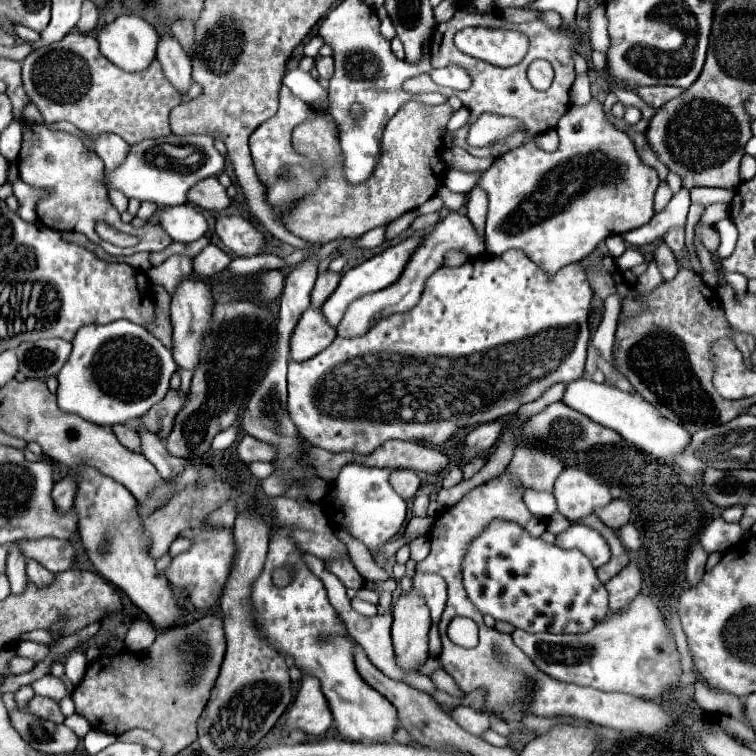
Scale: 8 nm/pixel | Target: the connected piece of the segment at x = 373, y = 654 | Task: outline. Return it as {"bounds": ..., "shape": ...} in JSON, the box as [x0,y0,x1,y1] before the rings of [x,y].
{"bounds":[302,554,436,692],"shape":[[[304,554],[302,560],[304,560],[304,564],[308,566],[308,570],[324,582],[324,588],[326,588],[326,592],[328,592],[328,600],[330,600],[330,604],[334,606],[334,610],[338,612],[340,620],[344,622],[348,634],[364,648],[364,652],[368,654],[370,662],[372,662],[380,672],[384,672],[388,678],[402,680],[402,682],[410,684],[412,688],[418,688],[418,690],[424,690],[424,692],[436,690],[434,684],[432,684],[432,680],[430,680],[428,676],[422,676],[422,674],[416,672],[416,670],[406,670],[406,668],[398,666],[396,654],[394,654],[394,646],[392,646],[392,636],[390,636],[390,626],[392,626],[392,614],[390,614],[390,612],[388,612],[388,614],[376,614],[376,616],[372,616],[372,618],[366,618],[366,616],[358,614],[358,612],[350,606],[350,600],[348,600],[348,596],[346,596],[344,584],[340,584],[340,580],[338,580],[336,576],[332,576],[332,574],[324,568],[324,560],[320,560],[320,558],[316,558],[316,556],[310,556],[310,554]]]}

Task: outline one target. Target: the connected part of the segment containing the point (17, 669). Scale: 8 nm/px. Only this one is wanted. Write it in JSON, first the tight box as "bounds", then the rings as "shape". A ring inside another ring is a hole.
{"bounds":[8,656,34,674],"shape":[[[14,656],[10,662],[8,662],[8,670],[12,674],[24,674],[24,672],[30,672],[34,668],[34,660],[30,658],[22,658],[22,656]]]}

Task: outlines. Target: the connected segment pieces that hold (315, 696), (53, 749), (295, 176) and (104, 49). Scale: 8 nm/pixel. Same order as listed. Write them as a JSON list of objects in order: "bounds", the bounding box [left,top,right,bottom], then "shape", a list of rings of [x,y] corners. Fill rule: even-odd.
[{"bounds":[286,674,334,736],"shape":[[[302,674],[302,688],[288,712],[286,728],[300,728],[306,734],[320,736],[332,726],[334,718],[330,706],[322,694],[320,680]]]},{"bounds":[12,685,78,754],"shape":[[[30,685],[22,686],[14,696],[16,710],[12,710],[12,726],[22,736],[22,740],[26,740],[38,752],[46,754],[70,754],[76,750],[78,736],[68,726],[64,726],[66,732],[58,732],[62,726],[56,726],[48,720],[38,720],[26,710],[28,702],[34,698],[34,690]]]},{"bounds":[250,86,320,210],"shape":[[[286,86],[280,88],[278,100],[280,100],[278,112],[272,118],[268,118],[266,122],[262,122],[252,132],[252,136],[250,136],[250,152],[252,152],[252,158],[254,158],[256,174],[258,174],[260,182],[266,188],[268,204],[272,204],[278,210],[284,210],[288,204],[292,204],[294,200],[300,200],[300,196],[304,196],[304,194],[308,194],[308,192],[312,192],[316,188],[316,180],[320,178],[320,172],[318,170],[310,172],[312,170],[310,162],[304,156],[300,156],[292,148],[292,142],[290,142],[292,130],[310,116],[308,104],[304,100],[296,98]]]},{"bounds":[96,14,160,72],"shape":[[[130,14],[100,26],[96,40],[102,56],[112,64],[126,68],[126,72],[140,72],[154,58],[160,36],[146,20]]]}]

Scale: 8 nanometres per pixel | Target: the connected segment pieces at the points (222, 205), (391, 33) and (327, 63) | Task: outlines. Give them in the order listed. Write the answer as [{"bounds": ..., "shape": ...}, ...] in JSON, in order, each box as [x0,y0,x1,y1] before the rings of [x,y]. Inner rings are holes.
[{"bounds":[188,176,232,210],"shape":[[[214,176],[194,186],[192,192],[188,192],[188,202],[196,204],[202,210],[226,210],[232,204],[226,188]]]},{"bounds":[378,10,395,40],"shape":[[[382,10],[382,12],[378,12],[378,16],[380,16],[380,20],[382,20],[382,34],[388,38],[388,40],[392,40],[395,37],[395,28],[392,20],[388,16],[388,12],[386,10]]]},{"bounds":[316,58,334,80],"shape":[[[318,58],[316,60],[316,70],[320,74],[320,78],[326,78],[330,80],[332,78],[332,72],[334,72],[334,66],[332,66],[332,58]]]}]

